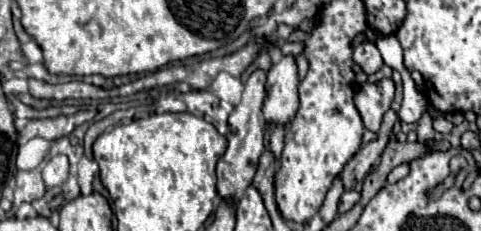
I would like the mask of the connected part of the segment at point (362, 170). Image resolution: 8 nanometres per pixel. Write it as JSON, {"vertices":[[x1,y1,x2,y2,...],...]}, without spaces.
{"vertices":[[387,110,385,118,383,118,383,124,381,124,381,130,377,132,379,138,375,142,369,142,365,146,361,146,361,150,345,164,343,172,341,172,341,180,343,180,343,186,345,190,351,190,355,188,355,184,367,176,367,172,375,166,377,158,381,156,381,152,385,150,387,142,389,142,389,134,393,130,393,124,397,120,397,114,393,110]]}

